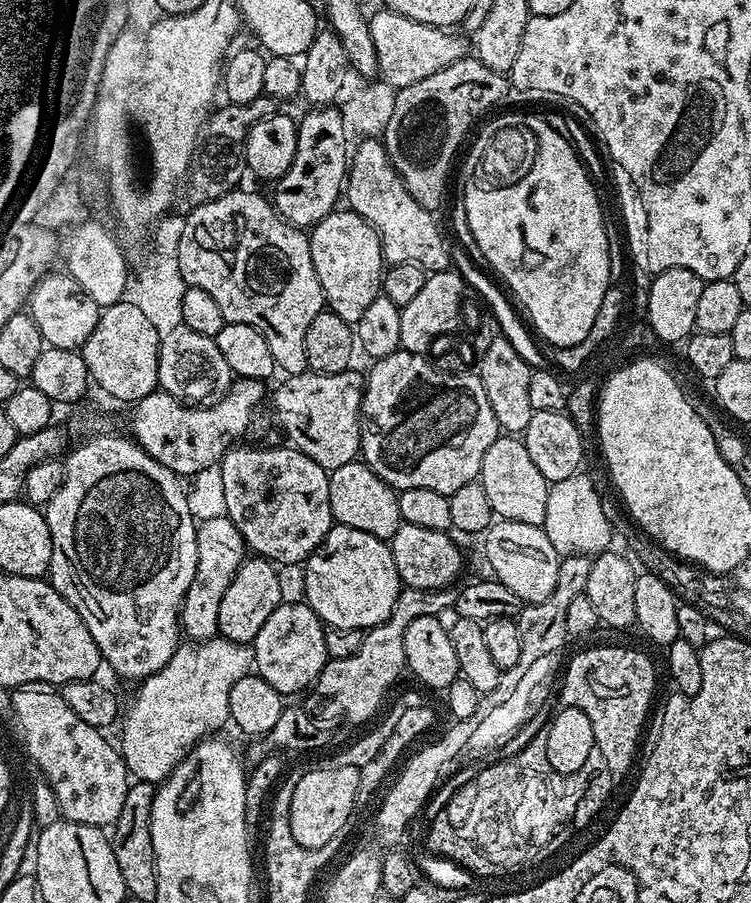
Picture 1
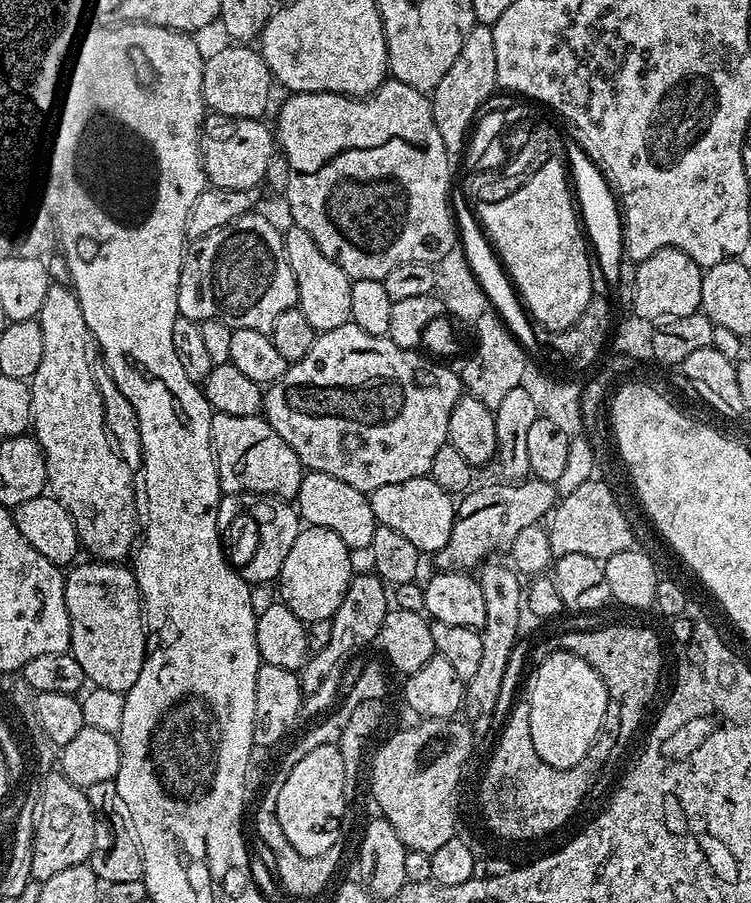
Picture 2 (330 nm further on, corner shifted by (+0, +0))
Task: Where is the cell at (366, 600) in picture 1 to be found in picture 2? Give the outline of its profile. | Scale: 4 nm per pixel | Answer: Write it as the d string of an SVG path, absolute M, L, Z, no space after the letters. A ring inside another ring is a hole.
M301 527L298 538L294 538L294 546L290 546L290 554L286 554L286 562L282 562L278 577L279 599L305 625L331 620L338 606L342 606L342 598L346 598L346 590L354 575L352 556L346 542L342 542L334 530Z

